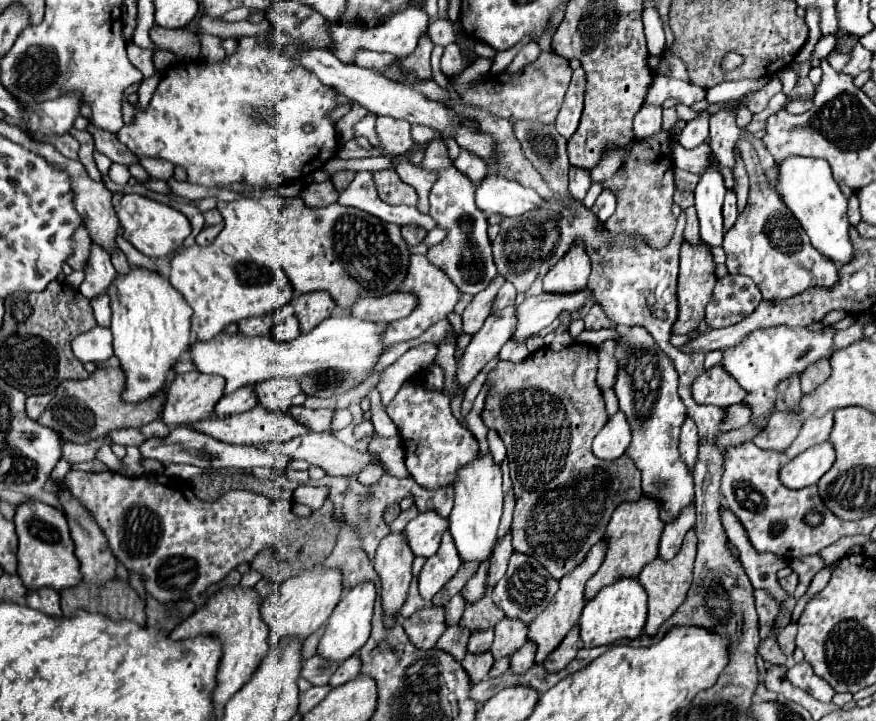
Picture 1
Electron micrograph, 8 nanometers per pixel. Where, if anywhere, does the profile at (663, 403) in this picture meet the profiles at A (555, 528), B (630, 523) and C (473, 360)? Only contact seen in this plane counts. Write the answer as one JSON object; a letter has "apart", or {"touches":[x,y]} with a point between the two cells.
{"A":{"touches":[638,469]},"B":{"touches":[659,502]},"C":"apart"}

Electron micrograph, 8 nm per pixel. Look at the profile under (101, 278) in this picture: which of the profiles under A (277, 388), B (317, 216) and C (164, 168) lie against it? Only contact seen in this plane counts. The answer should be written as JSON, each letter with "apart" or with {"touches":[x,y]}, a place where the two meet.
{"A":"apart","B":"apart","C":"apart"}

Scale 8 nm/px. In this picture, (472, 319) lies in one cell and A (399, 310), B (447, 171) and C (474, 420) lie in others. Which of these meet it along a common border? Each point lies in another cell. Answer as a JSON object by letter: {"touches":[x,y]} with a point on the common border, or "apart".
{"A":"apart","B":{"touches":[487,285]},"C":"apart"}

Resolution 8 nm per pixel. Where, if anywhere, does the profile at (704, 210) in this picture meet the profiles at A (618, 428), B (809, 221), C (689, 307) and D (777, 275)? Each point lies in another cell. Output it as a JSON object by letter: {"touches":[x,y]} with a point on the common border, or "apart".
{"A":"apart","B":"apart","C":{"touches":[705,243]},"D":{"touches":[723,237]}}

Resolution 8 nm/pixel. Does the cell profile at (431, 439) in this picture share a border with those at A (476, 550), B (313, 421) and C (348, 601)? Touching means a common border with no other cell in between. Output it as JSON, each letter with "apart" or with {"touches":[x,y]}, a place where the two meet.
{"A":{"touches":[463,465]},"B":"apart","C":"apart"}

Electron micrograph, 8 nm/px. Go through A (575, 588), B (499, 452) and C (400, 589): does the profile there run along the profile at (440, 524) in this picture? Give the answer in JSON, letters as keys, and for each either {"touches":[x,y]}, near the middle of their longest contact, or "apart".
{"A":"apart","B":"apart","C":{"touches":[407,544]}}

